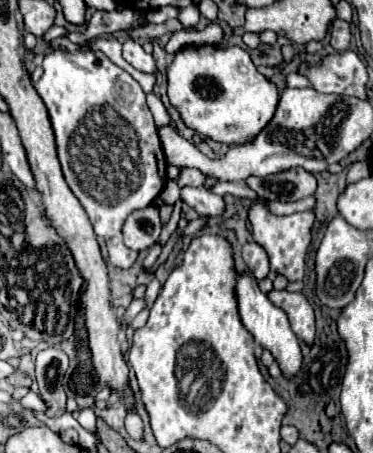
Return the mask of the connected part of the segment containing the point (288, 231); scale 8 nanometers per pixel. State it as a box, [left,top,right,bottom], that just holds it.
[248,197,316,281]

